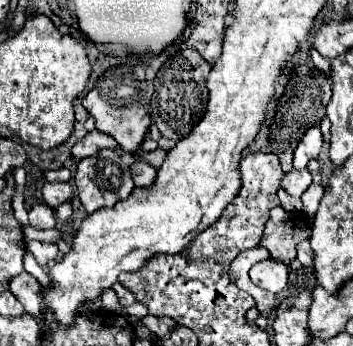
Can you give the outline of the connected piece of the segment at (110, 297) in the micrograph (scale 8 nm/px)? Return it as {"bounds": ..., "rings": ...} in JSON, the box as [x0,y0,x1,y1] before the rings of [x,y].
{"bounds":[101,290,121,312],"rings":[[[105,290],[105,294],[101,296],[101,302],[103,302],[103,308],[105,310],[109,310],[109,312],[121,312],[121,304],[119,304],[119,300],[117,300],[117,294],[115,294],[115,290]]]}

